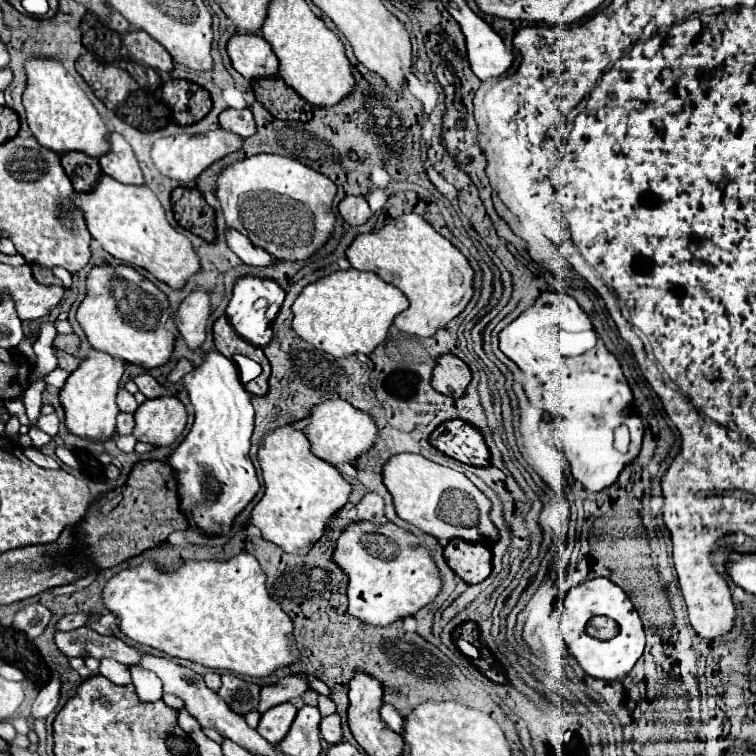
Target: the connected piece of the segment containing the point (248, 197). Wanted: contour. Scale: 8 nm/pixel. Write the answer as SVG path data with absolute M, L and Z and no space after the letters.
M254 155L232 163L218 175L216 197L222 205L226 225L246 235L254 245L268 251L278 261L304 261L314 255L334 231L336 217L332 203L336 197L336 185L322 173L286 157L286 155Z

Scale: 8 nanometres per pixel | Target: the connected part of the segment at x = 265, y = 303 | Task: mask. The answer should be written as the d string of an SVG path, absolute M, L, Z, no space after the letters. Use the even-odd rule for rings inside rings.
M244 277L244 279L238 279L236 285L234 285L234 295L230 299L230 305L226 309L226 317L232 325L232 329L248 343L252 343L254 347L260 347L264 349L270 341L272 341L272 321L276 319L280 307L282 307L282 301L284 301L284 291L282 287L276 283L276 281L270 281L270 279L258 279L258 277ZM274 305L274 315L270 315L270 307Z

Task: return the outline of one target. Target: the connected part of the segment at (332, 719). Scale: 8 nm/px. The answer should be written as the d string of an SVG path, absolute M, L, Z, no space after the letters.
M330 715L330 717L324 717L322 723L320 723L320 731L322 731L322 737L330 743L330 745L336 745L336 743L342 743L342 725L340 725L340 715Z

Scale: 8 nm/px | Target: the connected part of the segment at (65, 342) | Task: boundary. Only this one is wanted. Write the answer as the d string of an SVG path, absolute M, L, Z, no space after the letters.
M70 333L70 335L56 335L52 347L54 347L54 349L62 349L64 353L70 353L70 355L78 355L80 337L78 337L76 333Z

